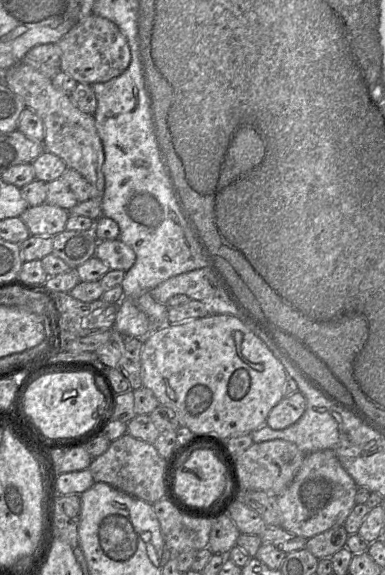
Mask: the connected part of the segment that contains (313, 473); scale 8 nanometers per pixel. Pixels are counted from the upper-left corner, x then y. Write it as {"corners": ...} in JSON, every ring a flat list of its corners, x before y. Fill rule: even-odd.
{"corners":[[326,449,306,453,291,484,278,496,281,512,280,527,309,539,333,527,343,526,356,505,357,487,334,451]]}

